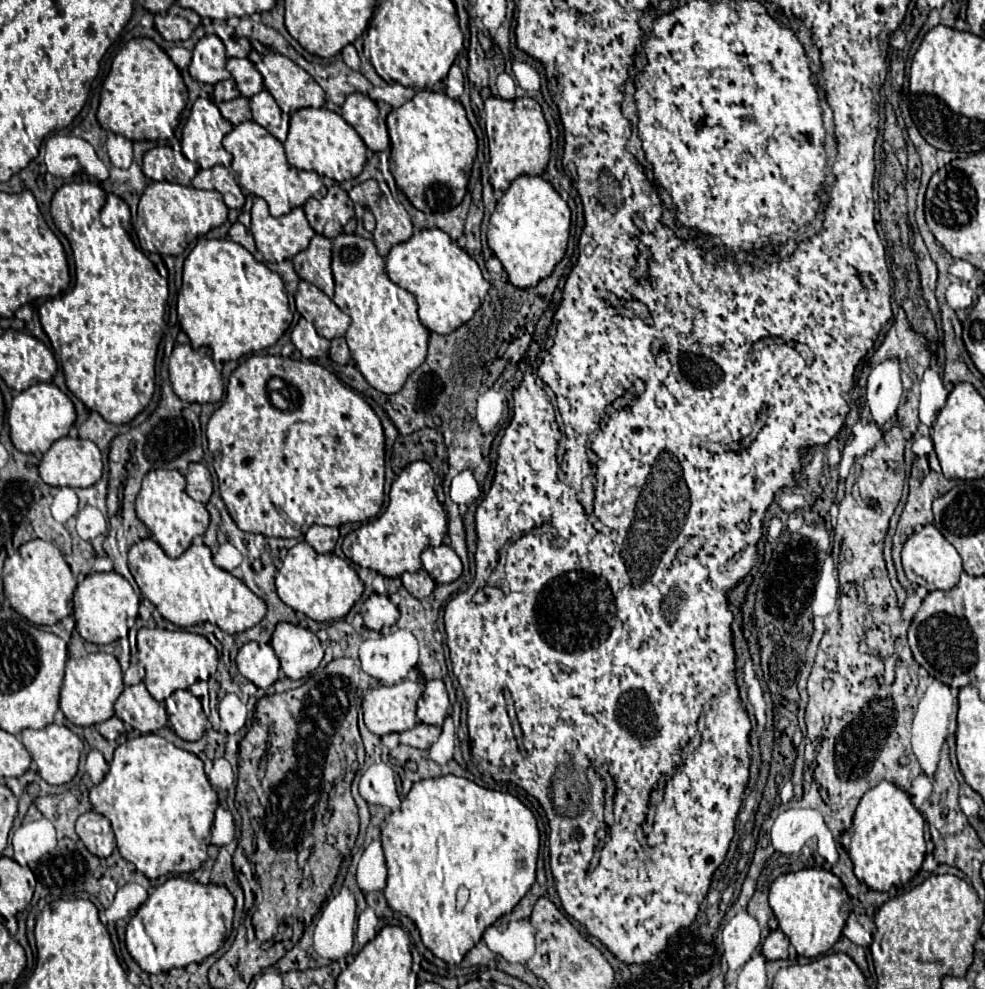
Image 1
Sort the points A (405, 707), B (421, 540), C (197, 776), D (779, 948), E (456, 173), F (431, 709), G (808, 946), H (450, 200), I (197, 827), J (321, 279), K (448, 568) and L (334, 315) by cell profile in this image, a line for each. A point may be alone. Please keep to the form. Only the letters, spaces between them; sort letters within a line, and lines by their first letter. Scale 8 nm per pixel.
A
B
C I
D
E H
F
G
J
K
L

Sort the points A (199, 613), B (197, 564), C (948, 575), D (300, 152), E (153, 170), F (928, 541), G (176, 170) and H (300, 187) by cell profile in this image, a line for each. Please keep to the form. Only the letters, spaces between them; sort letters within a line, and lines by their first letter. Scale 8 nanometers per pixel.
A B
C F
D
E G
H

